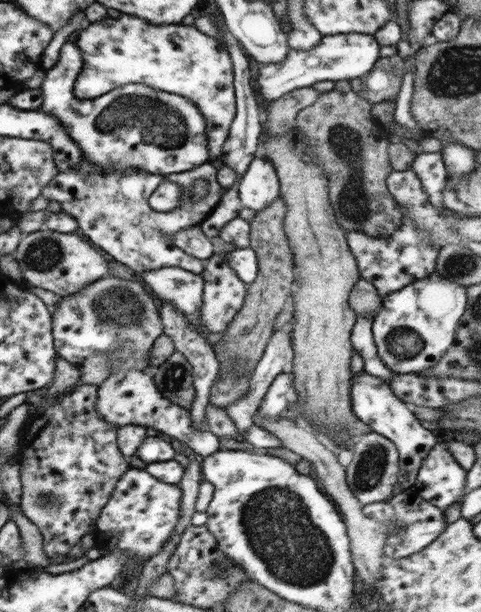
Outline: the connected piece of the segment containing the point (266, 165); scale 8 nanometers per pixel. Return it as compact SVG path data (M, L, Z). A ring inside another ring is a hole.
M256 157L242 175L237 191L244 207L258 212L280 198L280 189L275 166L265 157Z

